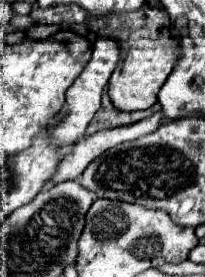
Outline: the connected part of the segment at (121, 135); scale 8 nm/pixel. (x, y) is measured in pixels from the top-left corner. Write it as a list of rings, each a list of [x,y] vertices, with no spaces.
[[[155,113],[149,119],[143,119],[139,123],[133,125],[125,125],[125,127],[117,127],[117,129],[105,129],[99,131],[91,137],[85,137],[81,141],[77,141],[71,151],[61,159],[57,173],[53,175],[51,183],[61,183],[61,181],[69,181],[69,179],[77,179],[85,167],[99,157],[101,153],[105,153],[107,149],[125,143],[125,141],[133,141],[137,137],[143,137],[147,133],[153,133],[157,127],[161,125],[161,113]]]

